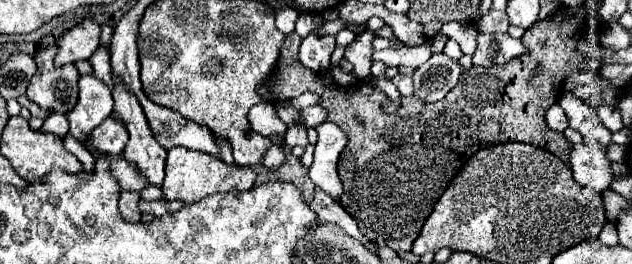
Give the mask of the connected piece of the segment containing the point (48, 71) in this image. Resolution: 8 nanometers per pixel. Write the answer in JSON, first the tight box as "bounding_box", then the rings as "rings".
{"bounding_box":[27,44,79,114],"rings":[[[51,44],[33,56],[37,72],[31,80],[31,86],[27,86],[27,96],[45,110],[53,108],[67,114],[77,104],[79,72],[75,64],[55,68],[55,56],[57,44]]]}

